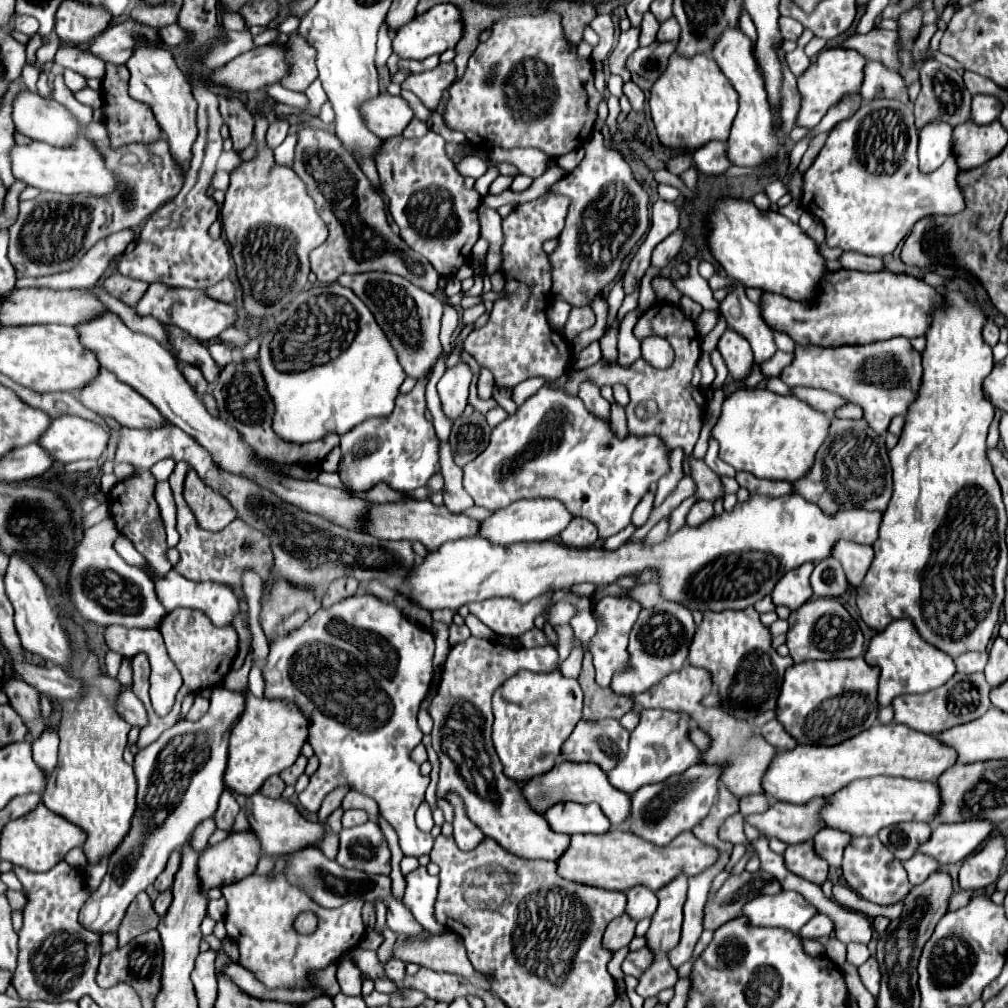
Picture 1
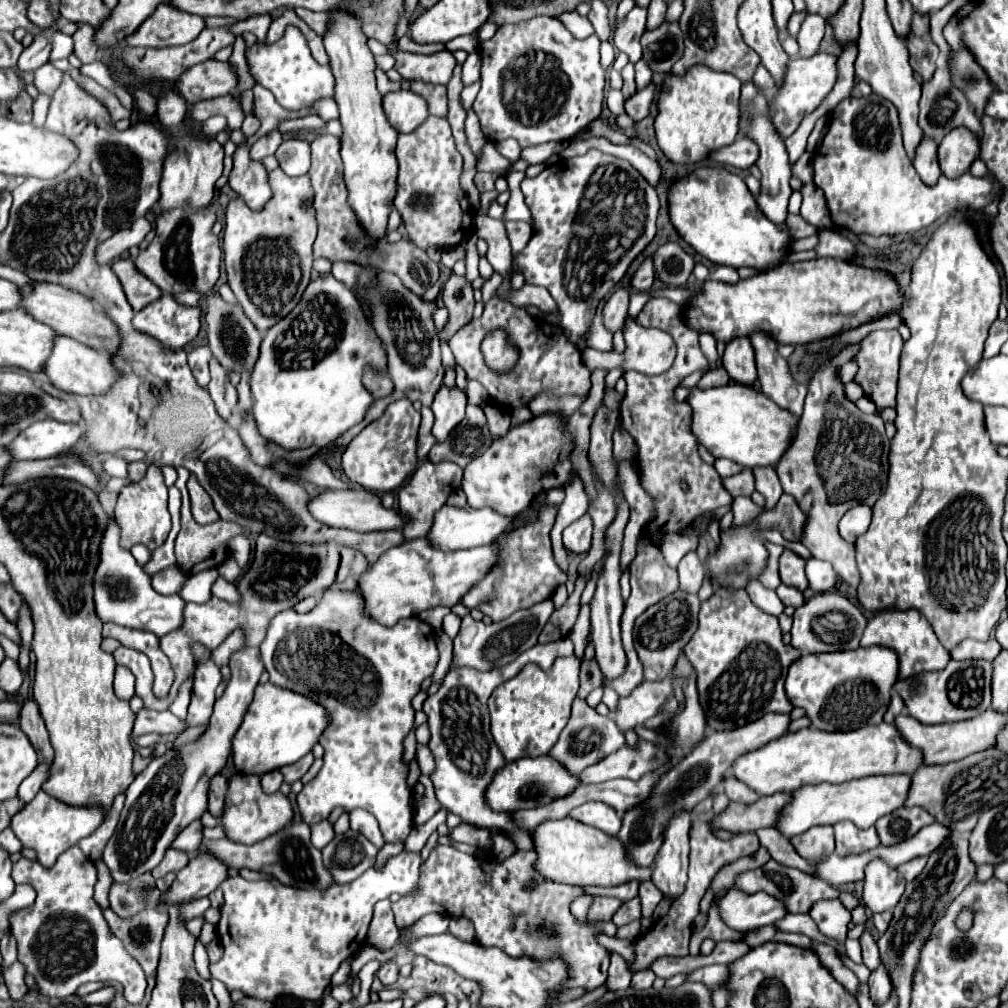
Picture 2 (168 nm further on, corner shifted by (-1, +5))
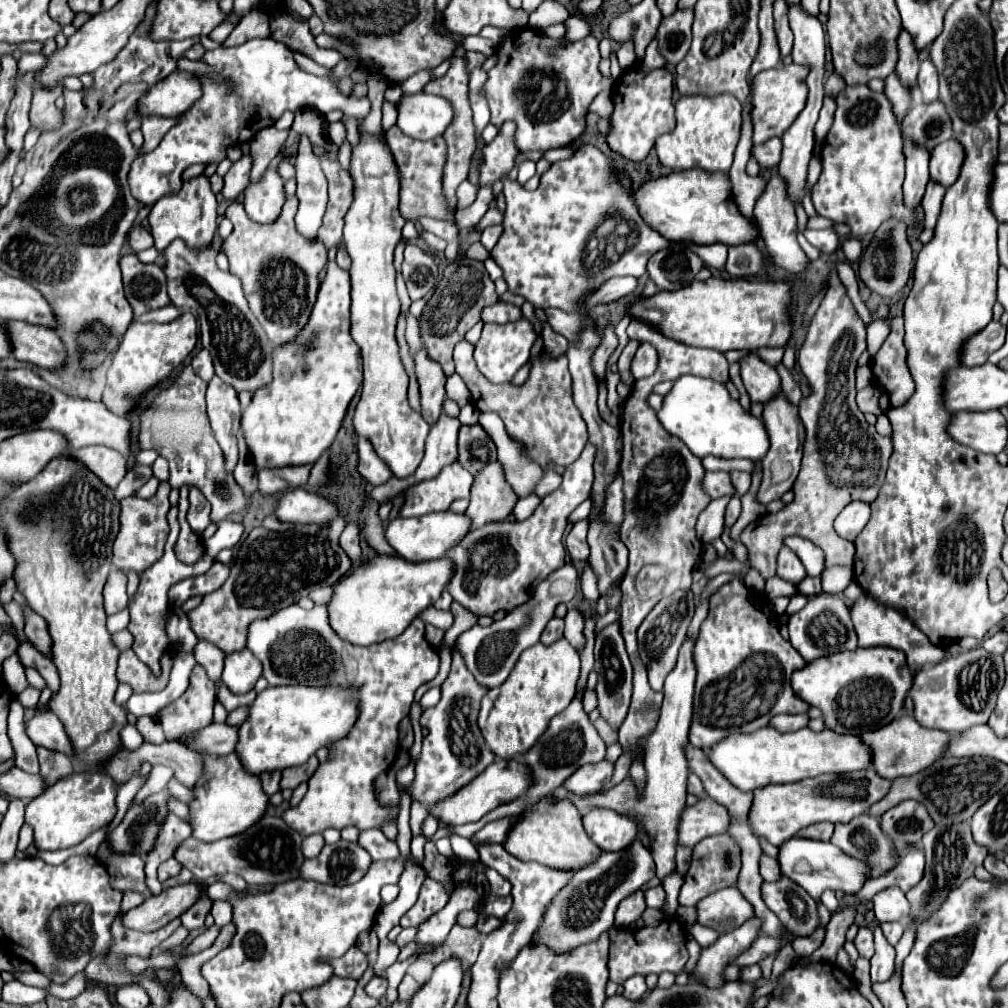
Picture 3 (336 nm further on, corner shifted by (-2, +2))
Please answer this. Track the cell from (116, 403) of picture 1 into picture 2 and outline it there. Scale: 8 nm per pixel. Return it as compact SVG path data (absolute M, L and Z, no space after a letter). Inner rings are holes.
M56 336L52 356L48 356L48 364L44 364L44 374L56 388L84 396L104 394L118 378L118 370L112 366L106 354L100 354L94 348L88 348L86 344L80 344L68 336Z

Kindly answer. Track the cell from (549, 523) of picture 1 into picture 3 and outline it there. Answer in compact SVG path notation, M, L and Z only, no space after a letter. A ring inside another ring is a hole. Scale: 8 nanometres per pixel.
M447 509L447 511L437 511L431 515L411 517L411 519L397 517L389 523L385 531L385 539L403 559L409 559L411 563L421 563L421 561L445 557L447 551L459 545L467 533L471 533L471 517L467 513L453 513L451 509Z

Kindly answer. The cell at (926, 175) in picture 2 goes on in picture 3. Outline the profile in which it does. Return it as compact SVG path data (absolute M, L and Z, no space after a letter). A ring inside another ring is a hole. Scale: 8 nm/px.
M929 179L925 195L923 195L923 201L921 201L921 205L923 205L923 209L925 209L925 223L923 223L925 227L929 227L929 229L935 227L935 223L937 223L937 213L939 213L939 209L941 209L945 193L946 188L942 186L941 183Z

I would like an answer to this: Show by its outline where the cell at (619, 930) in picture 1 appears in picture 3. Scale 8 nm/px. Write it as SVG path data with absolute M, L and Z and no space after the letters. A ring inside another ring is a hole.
M635 891L633 895L619 903L615 913L615 927L631 927L641 917L643 911L645 911L643 891Z

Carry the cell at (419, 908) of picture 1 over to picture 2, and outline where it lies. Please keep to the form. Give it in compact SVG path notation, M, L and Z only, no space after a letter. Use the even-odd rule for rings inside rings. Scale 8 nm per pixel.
M402 850L398 856L390 856L382 868L372 866L352 884L332 884L332 888L326 888L324 892L320 892L318 888L292 888L280 884L278 880L248 882L240 876L226 878L220 884L224 892L224 906L220 908L222 918L216 926L224 956L216 964L210 964L212 978L220 980L228 988L228 992L240 990L248 998L256 1000L276 1000L286 994L296 996L304 1002L320 1000L324 988L330 986L330 978L342 964L342 960L364 946L368 926L374 916L374 904L386 900L394 892L400 896L416 892L420 864L420 854Z

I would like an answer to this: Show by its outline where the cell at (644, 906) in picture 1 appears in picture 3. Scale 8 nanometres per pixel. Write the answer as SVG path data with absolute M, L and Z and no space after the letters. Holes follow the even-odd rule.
M653 887L653 889L647 889L647 891L645 891L645 903L647 903L647 907L661 909L663 901L665 901L665 891L663 891L663 887Z

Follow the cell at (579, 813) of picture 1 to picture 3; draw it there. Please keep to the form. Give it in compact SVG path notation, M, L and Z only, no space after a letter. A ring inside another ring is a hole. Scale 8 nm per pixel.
M603 807L587 811L583 815L583 827L603 851L621 851L621 847L627 847L637 835L637 825L629 817Z

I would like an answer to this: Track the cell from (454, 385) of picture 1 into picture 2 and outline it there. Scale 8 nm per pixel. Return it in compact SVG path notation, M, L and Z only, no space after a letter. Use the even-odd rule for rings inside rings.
M442 386L432 404L434 412L432 436L436 438L436 442L444 442L452 432L452 428L464 420L464 410L466 410L466 394L462 394L458 388L448 390L446 386Z

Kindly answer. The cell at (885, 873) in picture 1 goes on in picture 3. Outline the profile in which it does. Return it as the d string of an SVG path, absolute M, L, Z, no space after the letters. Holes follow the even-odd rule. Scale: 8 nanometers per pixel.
M887 887L873 897L873 911L879 923L905 921L909 917L909 901L899 887Z

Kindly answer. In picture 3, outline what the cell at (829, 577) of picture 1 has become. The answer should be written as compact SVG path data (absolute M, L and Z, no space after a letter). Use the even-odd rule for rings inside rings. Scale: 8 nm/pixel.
M807 577L801 581L801 585L797 585L799 593L807 595L807 597L813 597L813 595L819 595L821 593L821 577Z

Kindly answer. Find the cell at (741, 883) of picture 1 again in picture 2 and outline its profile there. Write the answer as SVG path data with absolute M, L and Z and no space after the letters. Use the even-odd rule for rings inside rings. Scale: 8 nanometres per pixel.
M770 860L768 864L764 864L762 868L756 868L756 870L750 870L750 872L744 872L736 878L736 884L734 888L740 888L748 894L754 894L754 892L766 892L770 894L772 898L780 900L784 906L786 906L786 912L790 914L806 914L810 912L812 904L818 902L818 900L824 900L824 898L838 898L838 890L834 890L832 886L828 886L826 882L822 880L816 880L812 878L810 874L804 874L796 868L788 868L788 866L782 866L774 860Z

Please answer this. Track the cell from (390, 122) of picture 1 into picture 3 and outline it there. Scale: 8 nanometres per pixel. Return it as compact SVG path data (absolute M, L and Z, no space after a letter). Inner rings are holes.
M415 93L405 95L397 103L397 127L413 139L433 139L443 135L453 119L453 107L439 95Z

